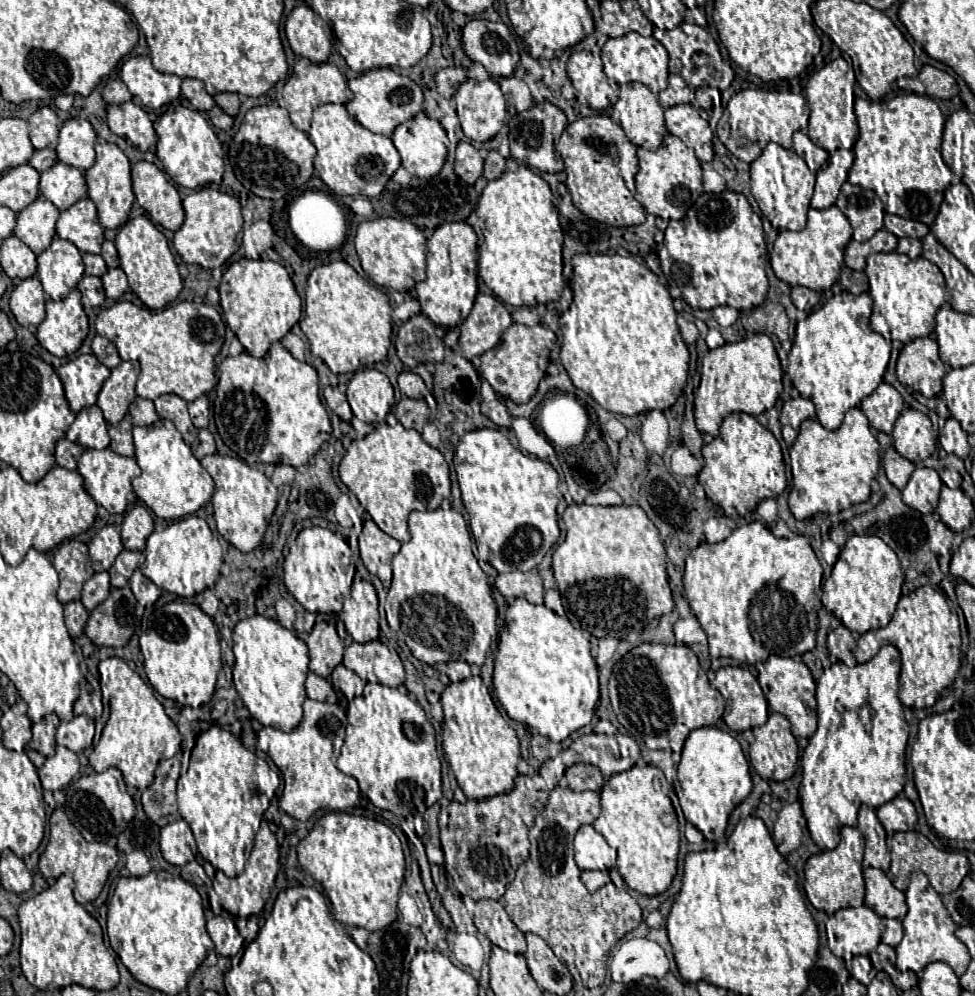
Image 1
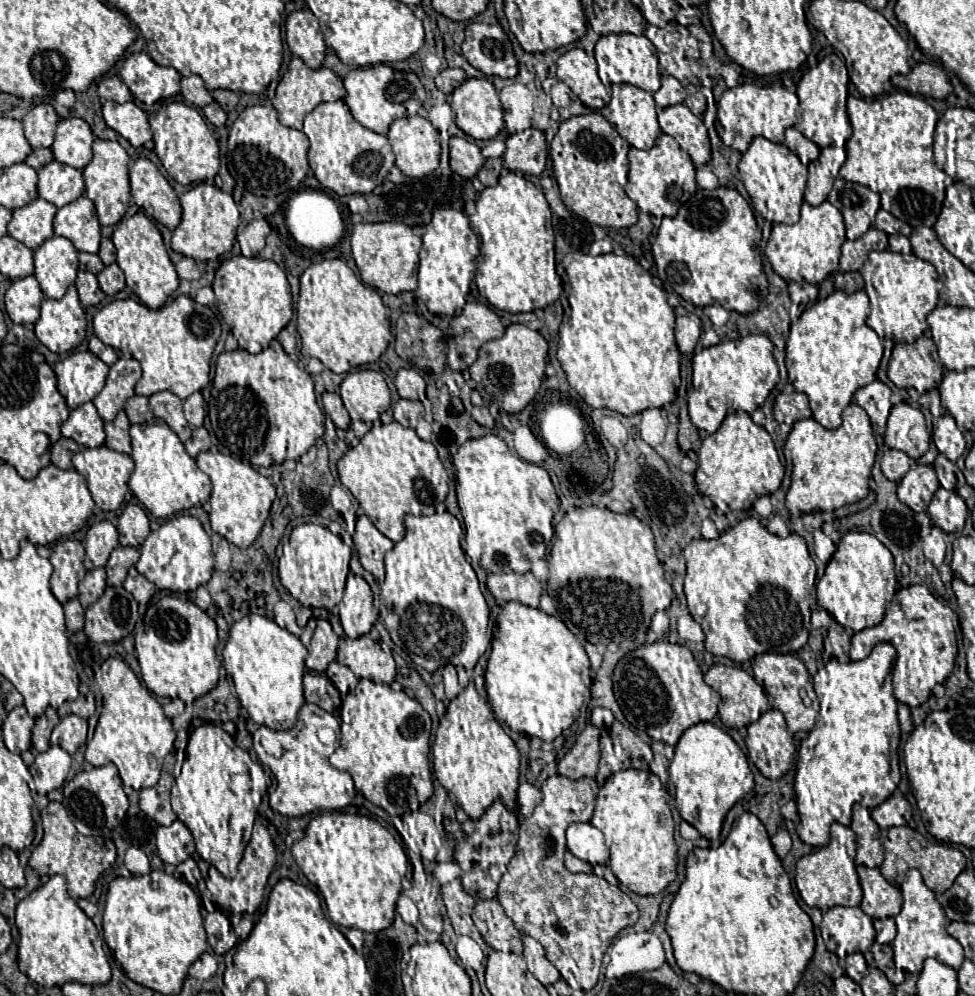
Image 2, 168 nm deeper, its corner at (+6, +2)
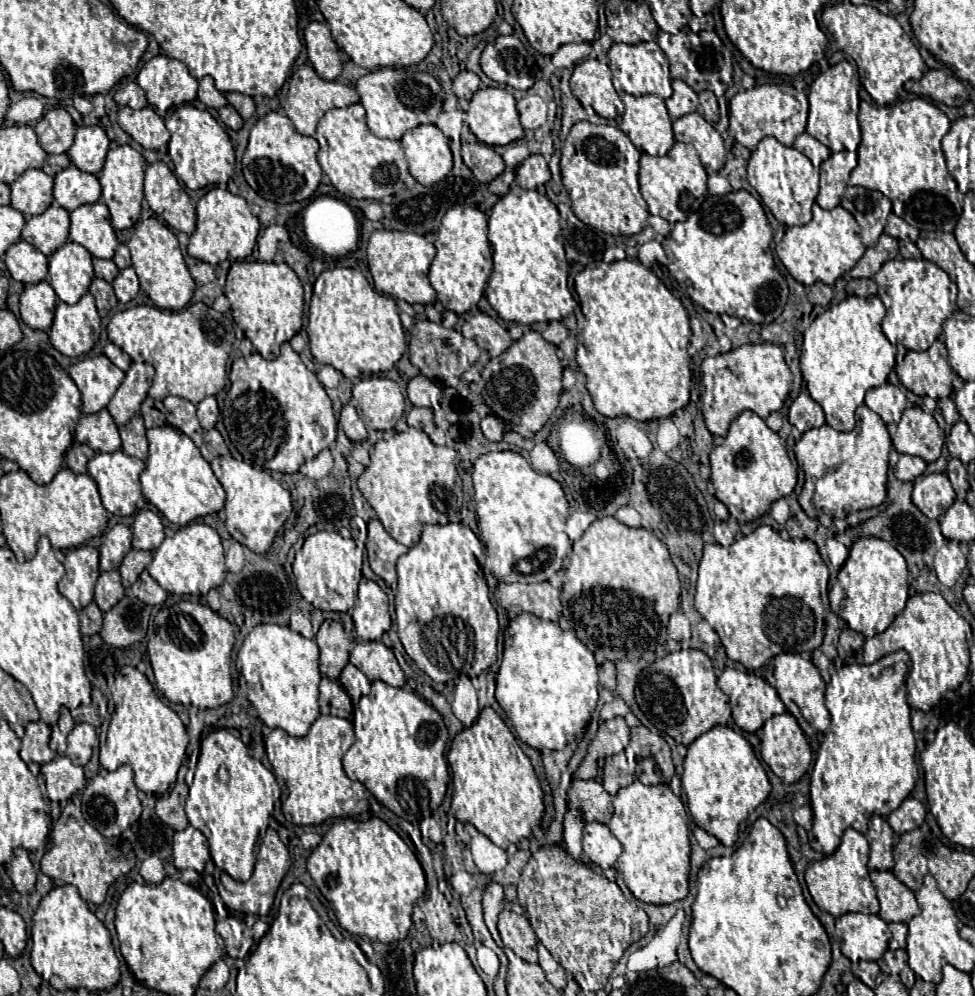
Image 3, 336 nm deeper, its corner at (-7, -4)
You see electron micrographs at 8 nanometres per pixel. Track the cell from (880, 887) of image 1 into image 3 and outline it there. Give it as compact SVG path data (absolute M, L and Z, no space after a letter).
M872 871L870 879L878 891L880 901L880 917L890 921L904 921L908 923L914 915L920 913L914 893L894 877L892 871Z

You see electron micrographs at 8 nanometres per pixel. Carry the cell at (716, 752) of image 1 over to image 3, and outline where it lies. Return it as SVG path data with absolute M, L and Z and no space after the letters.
M712 727L688 747L682 789L686 791L694 823L714 835L722 845L732 847L738 839L738 825L768 797L770 783L752 745L740 733L730 727Z

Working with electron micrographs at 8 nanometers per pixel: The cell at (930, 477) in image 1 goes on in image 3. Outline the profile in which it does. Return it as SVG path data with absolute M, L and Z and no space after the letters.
M928 473L914 481L912 501L924 515L928 515L928 519L938 519L954 503L954 499L956 493L946 473Z

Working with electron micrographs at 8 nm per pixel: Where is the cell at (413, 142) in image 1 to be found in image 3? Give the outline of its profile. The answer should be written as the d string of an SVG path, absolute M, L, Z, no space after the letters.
M420 125L400 139L410 175L420 185L434 185L452 171L452 151L448 139L436 125Z

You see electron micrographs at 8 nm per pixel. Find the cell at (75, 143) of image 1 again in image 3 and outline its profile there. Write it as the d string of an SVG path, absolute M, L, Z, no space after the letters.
M78 127L74 145L70 147L68 155L72 163L86 173L98 173L104 165L104 157L108 153L110 139L102 127Z

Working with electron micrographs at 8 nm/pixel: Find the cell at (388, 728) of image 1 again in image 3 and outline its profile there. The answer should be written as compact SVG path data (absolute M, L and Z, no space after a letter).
M374 681L372 691L358 701L352 725L356 743L342 759L346 775L364 783L382 805L412 825L430 817L440 807L450 781L444 757L448 729L442 715L414 691Z

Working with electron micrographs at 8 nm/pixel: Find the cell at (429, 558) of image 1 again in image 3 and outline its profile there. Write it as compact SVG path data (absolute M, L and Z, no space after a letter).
M448 523L424 525L422 539L396 561L398 591L394 607L398 637L410 659L436 683L452 681L460 673L470 677L480 675L497 659L498 616L488 597L488 585L482 570L485 560L482 543L472 529L462 523Z

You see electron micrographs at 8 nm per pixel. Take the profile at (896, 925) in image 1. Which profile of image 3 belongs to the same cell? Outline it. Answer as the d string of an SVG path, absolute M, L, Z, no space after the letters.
M890 923L888 927L892 931L892 941L889 943L889 949L892 951L904 949L906 947L906 933L908 933L906 923Z

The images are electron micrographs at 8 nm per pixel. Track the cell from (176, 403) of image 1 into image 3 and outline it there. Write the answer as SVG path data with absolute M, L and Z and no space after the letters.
M166 397L164 399L166 405L166 419L172 427L180 429L182 433L186 433L198 447L202 445L202 437L204 437L204 429L200 427L198 419L196 419L196 407L182 399L182 397Z

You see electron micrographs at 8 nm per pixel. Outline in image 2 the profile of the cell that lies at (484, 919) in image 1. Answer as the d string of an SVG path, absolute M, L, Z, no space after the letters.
M497 899L477 901L471 917L487 945L491 945L497 951L511 951L519 955L523 953L521 933L515 929L513 921L505 915Z

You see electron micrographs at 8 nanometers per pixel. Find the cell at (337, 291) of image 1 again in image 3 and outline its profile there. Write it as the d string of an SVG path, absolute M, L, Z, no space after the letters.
M344 267L324 271L313 284L313 295L310 301L310 323L308 323L310 351L316 361L332 365L336 371L340 371L350 379L356 379L364 373L390 371L406 351L406 335L398 313L400 311L396 307L396 301L372 289L362 271L344 269Z

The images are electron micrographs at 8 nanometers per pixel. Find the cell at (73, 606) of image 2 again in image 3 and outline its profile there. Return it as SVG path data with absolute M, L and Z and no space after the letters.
M92 601L88 607L84 607L80 611L80 631L82 631L82 635L90 637L90 635L100 633L100 629L102 629L102 611Z

